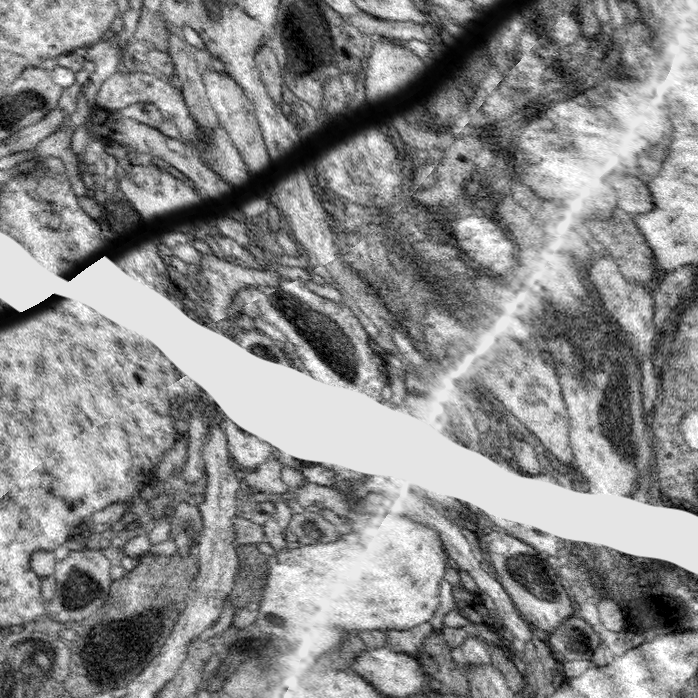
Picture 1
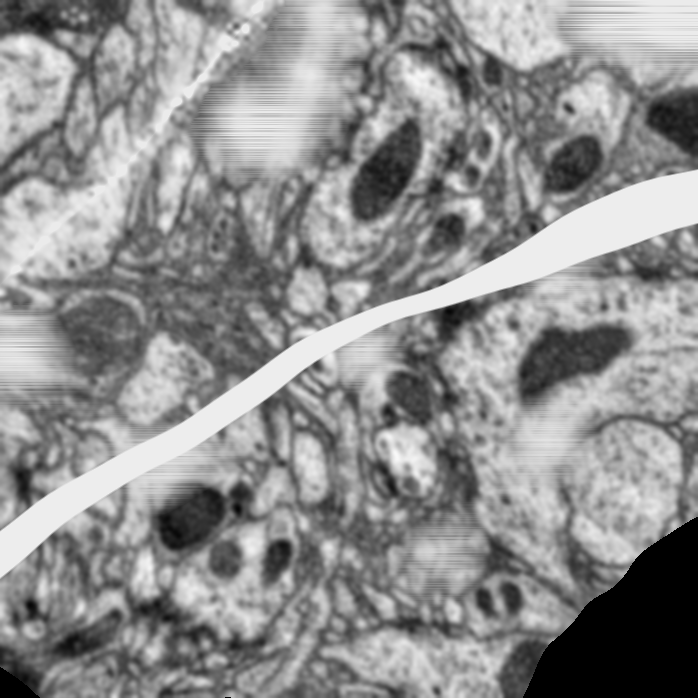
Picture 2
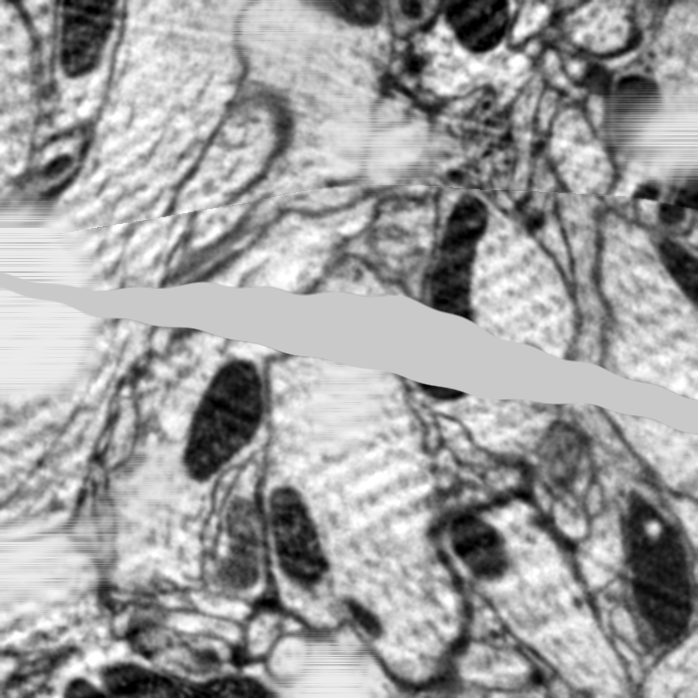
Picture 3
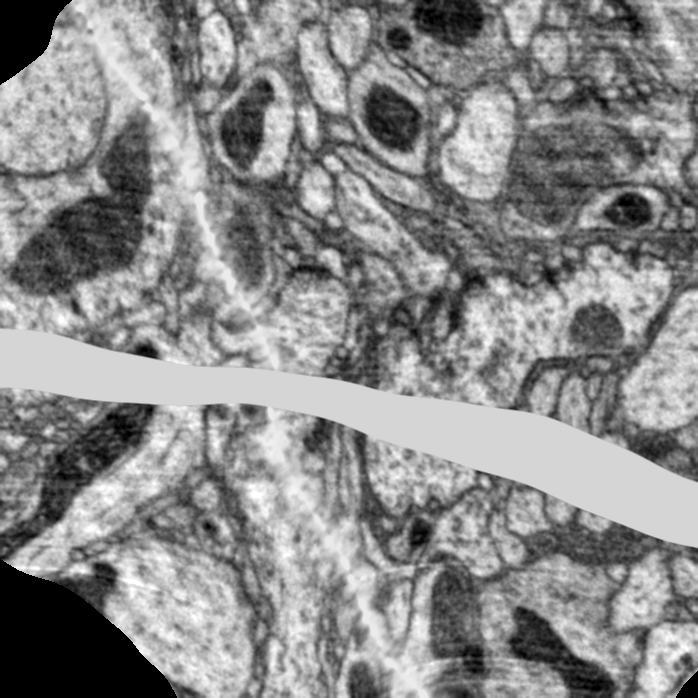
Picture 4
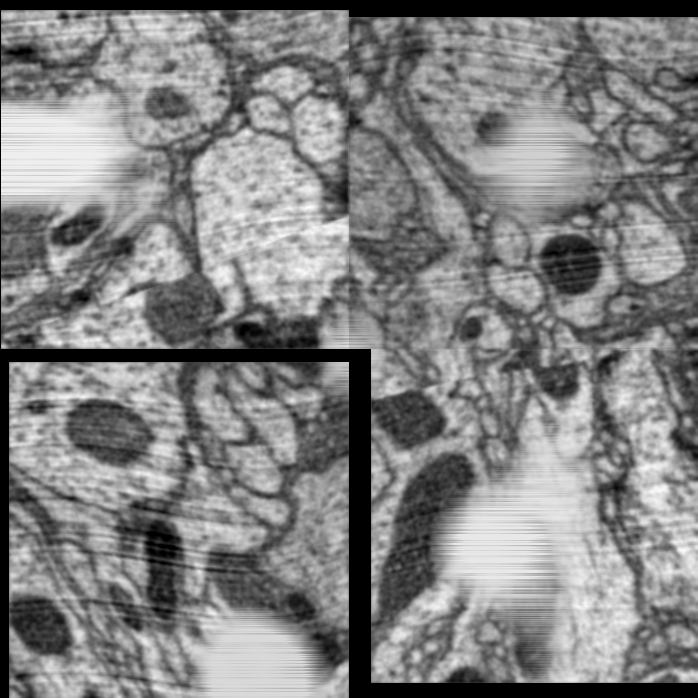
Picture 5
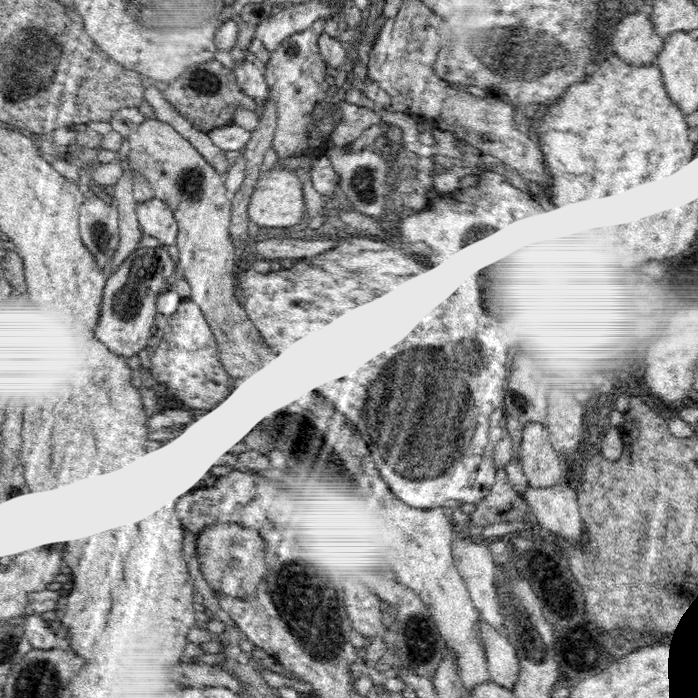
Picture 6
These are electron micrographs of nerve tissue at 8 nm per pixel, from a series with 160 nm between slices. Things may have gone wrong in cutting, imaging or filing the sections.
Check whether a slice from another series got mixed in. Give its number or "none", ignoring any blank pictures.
3

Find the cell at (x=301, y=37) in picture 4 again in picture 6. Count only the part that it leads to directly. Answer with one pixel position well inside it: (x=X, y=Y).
(x=154, y=218)

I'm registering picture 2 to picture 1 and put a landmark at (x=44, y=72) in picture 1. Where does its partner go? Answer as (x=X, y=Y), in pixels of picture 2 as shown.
(x=465, y=617)

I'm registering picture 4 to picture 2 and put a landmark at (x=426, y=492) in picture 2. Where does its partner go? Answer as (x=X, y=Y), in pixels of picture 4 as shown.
(x=210, y=36)

